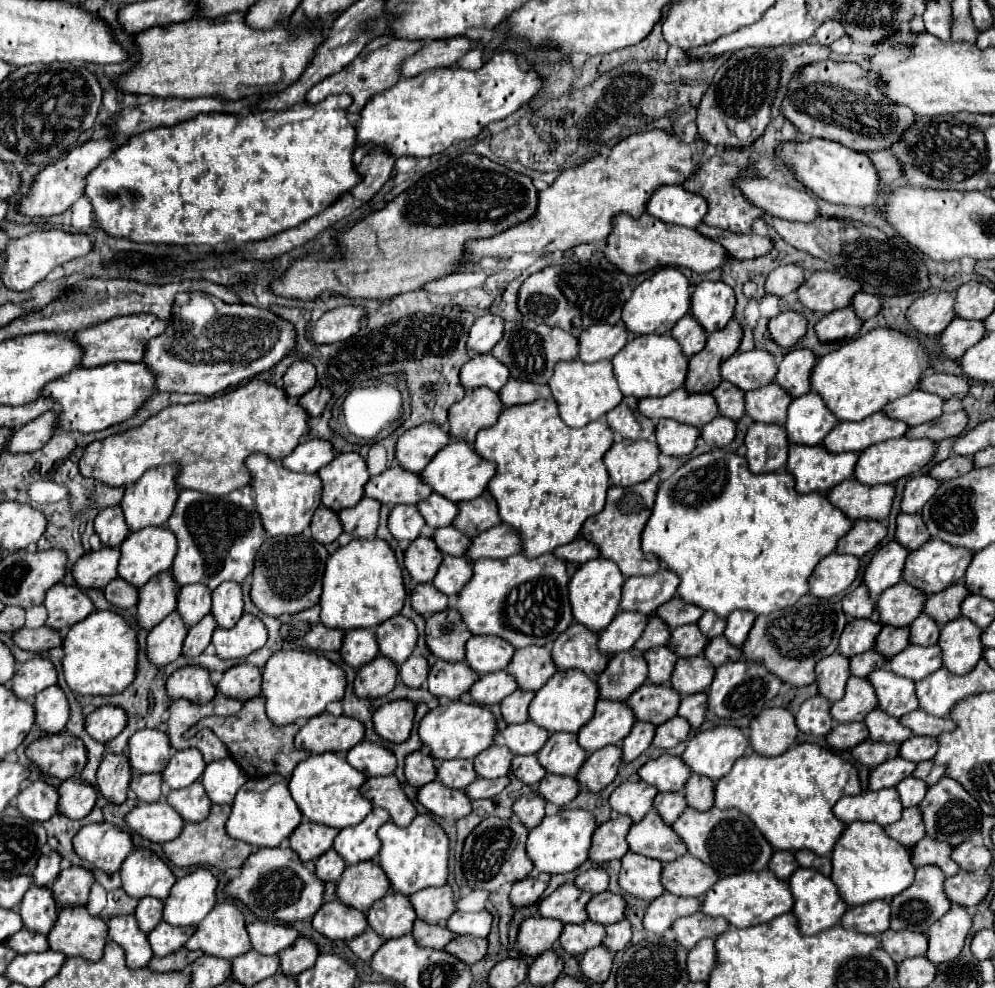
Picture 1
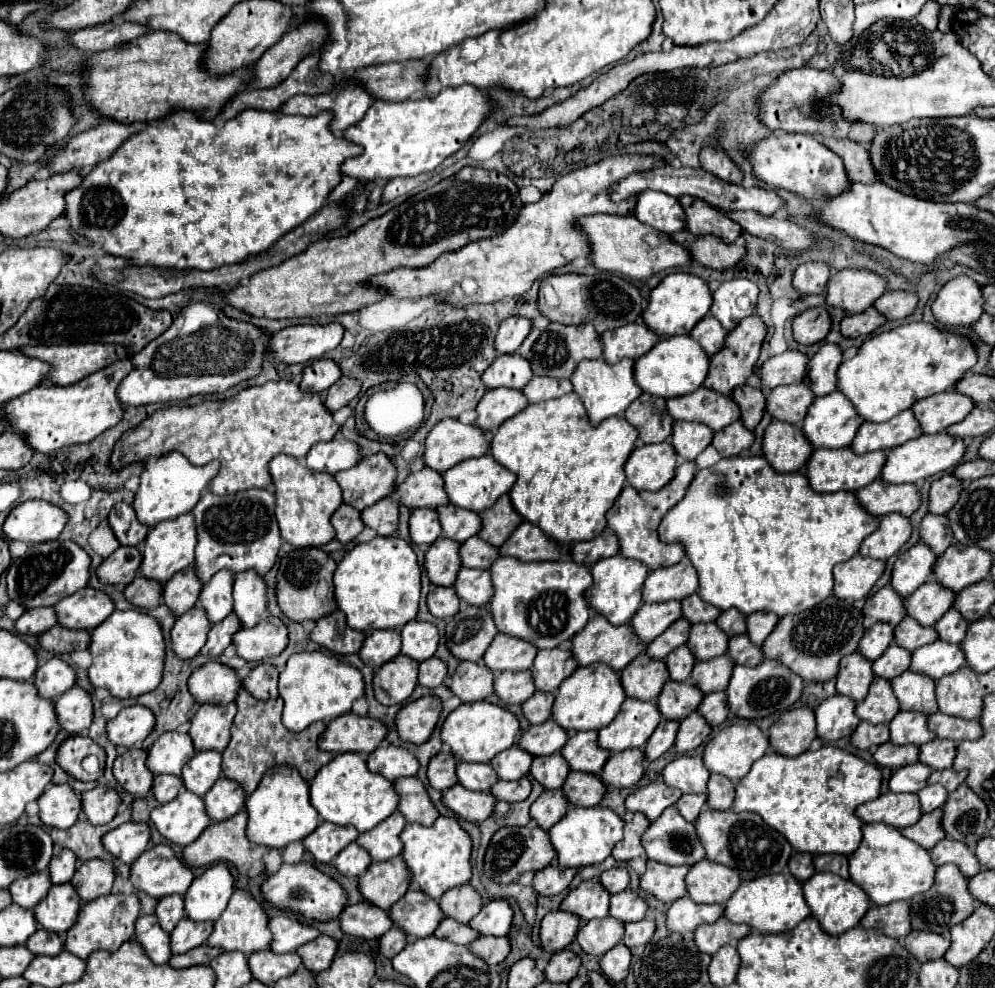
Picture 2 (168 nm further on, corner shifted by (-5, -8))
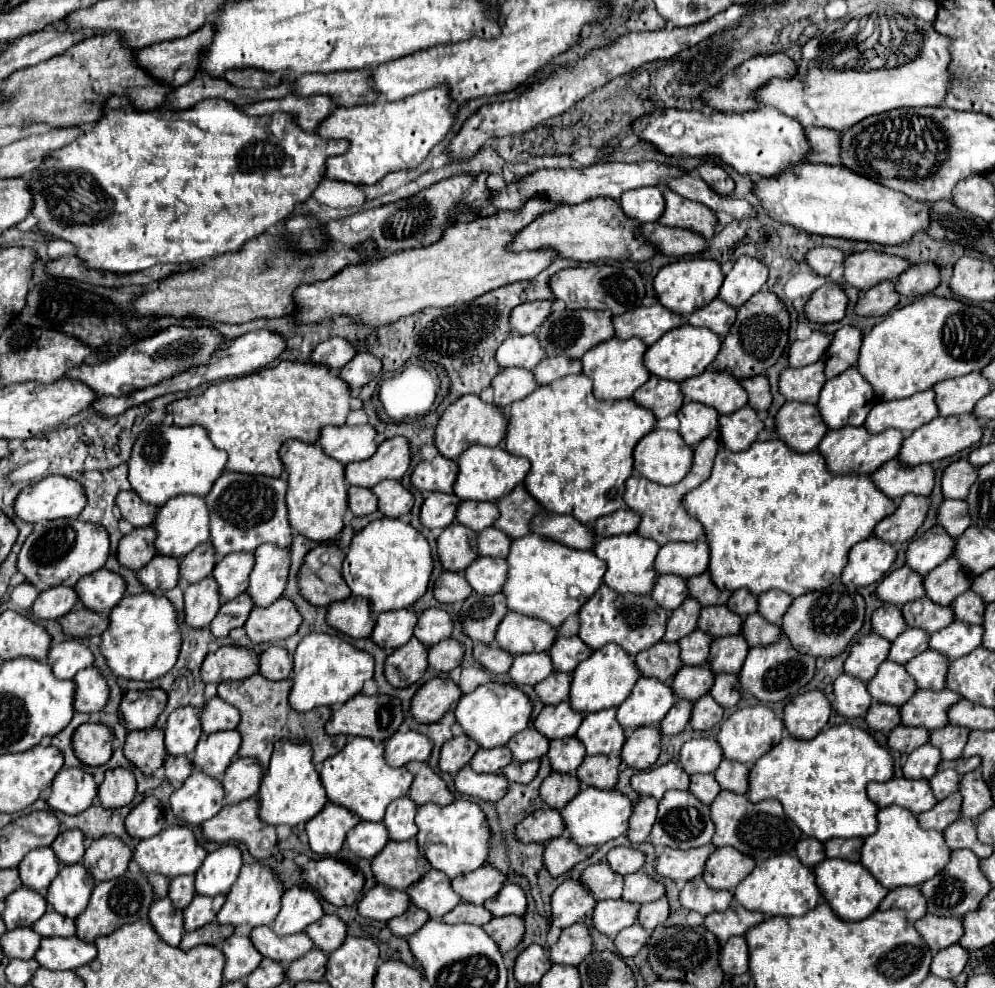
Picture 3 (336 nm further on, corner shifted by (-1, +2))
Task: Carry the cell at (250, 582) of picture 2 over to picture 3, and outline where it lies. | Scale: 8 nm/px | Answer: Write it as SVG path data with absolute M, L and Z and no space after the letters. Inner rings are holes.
M262 545L254 551L254 567L246 593L256 607L272 605L284 591L288 579L288 549Z

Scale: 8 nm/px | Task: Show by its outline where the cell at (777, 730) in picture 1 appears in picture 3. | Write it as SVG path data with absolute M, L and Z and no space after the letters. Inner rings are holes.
M806 691L784 709L784 727L794 739L812 739L830 719L830 701L822 691Z

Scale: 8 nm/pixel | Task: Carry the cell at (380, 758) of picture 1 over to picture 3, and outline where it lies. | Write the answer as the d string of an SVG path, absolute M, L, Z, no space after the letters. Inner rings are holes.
M396 731L384 741L384 759L390 767L404 767L410 761L426 761L432 741L416 731Z

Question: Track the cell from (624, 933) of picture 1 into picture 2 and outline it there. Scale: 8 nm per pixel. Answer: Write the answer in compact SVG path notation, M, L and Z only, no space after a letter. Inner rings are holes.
M642 919L642 921L636 921L636 923L626 923L624 943L630 949L646 945L652 939L654 931L656 931L656 921L654 919Z

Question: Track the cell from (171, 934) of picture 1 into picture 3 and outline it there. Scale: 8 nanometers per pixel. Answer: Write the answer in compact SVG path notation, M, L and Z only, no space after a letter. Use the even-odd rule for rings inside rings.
M196 895L192 903L182 911L184 915L184 929L186 931L196 931L208 923L214 921L216 911L224 905L224 895L218 895L214 899L206 899Z

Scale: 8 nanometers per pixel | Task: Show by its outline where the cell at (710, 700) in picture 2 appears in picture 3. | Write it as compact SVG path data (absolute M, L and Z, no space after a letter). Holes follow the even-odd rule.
M722 673L714 679L714 685L710 689L710 695L722 705L722 707L734 707L740 701L738 689L734 687L734 679L736 675L730 673Z

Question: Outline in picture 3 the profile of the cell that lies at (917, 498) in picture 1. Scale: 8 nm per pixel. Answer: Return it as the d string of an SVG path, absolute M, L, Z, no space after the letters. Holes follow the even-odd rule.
M966 459L950 463L942 473L942 495L944 499L966 499L966 491L978 477L976 467Z

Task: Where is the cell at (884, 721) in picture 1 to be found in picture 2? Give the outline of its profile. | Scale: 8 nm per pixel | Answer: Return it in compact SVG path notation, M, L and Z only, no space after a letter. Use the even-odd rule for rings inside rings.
M900 711L890 723L890 741L896 745L922 745L926 741L914 739L936 739L936 733L928 729L926 719L928 715L918 711Z

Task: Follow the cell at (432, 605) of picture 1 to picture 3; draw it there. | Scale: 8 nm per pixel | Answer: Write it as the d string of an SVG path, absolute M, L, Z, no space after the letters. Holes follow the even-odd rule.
M444 571L444 573L440 573L440 577L436 579L436 585L434 585L434 599L438 603L464 601L470 593L472 593L470 585L466 583L462 573Z

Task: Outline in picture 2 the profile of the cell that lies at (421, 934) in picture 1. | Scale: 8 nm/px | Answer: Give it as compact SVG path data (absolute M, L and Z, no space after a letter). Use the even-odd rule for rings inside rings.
M448 917L442 921L442 925L436 929L434 935L448 939L452 943L458 943L458 945L470 945L480 933L476 929L470 929L470 925L462 925L462 923Z

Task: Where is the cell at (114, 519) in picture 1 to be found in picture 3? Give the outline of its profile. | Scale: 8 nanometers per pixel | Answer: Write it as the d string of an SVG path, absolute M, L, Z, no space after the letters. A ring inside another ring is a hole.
M120 491L116 497L116 505L120 509L122 519L132 523L134 527L148 527L154 521L156 507L146 507L146 503L142 503L134 495L134 491Z

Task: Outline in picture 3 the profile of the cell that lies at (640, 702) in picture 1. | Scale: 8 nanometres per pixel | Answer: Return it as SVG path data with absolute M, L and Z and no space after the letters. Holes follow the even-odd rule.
M702 665L702 667L682 667L672 677L670 687L676 697L686 701L696 701L710 691L712 683L714 683L714 673L706 665Z

